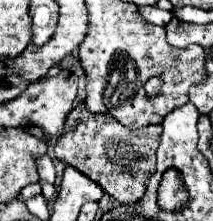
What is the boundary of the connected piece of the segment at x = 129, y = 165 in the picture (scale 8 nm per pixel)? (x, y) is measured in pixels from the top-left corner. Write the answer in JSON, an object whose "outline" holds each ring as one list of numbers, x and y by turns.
{"outline":[[81,101,67,117,65,135,55,145,55,157,99,183,105,193,119,203,135,203,145,193,147,181,155,171,157,145,153,145,153,135,161,137,161,125,151,125,137,131,125,129,111,115,93,115,85,107,85,101]]}

